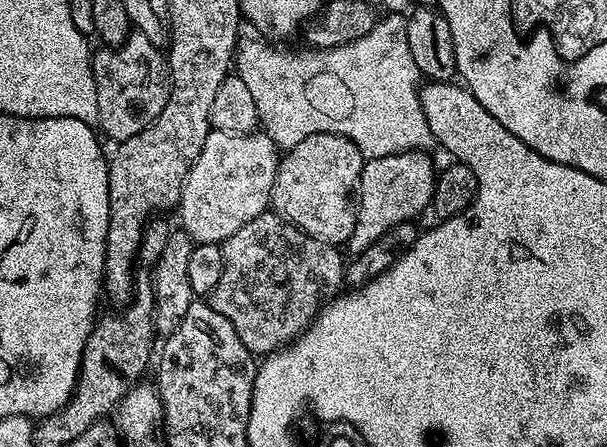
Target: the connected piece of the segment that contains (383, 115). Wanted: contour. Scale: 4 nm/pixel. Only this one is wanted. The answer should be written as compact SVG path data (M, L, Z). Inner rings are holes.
M387 19L391 21L376 20L373 31L369 35L361 35L348 45L339 45L335 49L316 49L307 51L311 53L286 53L283 47L276 47L263 39L254 39L255 41L240 40L235 47L235 59L233 62L234 72L249 87L249 92L253 95L253 103L257 103L259 112L259 125L264 132L267 132L273 139L275 145L283 151L297 147L301 139L309 139L309 135L314 133L336 133L342 137L348 137L358 149L363 153L364 158L384 157L385 155L397 155L398 153L410 153L412 151L430 150L433 145L433 138L429 131L429 123L425 111L421 107L419 90L421 88L421 74L417 63L413 63L413 51L409 51L409 35L407 34L407 23L403 19Z

